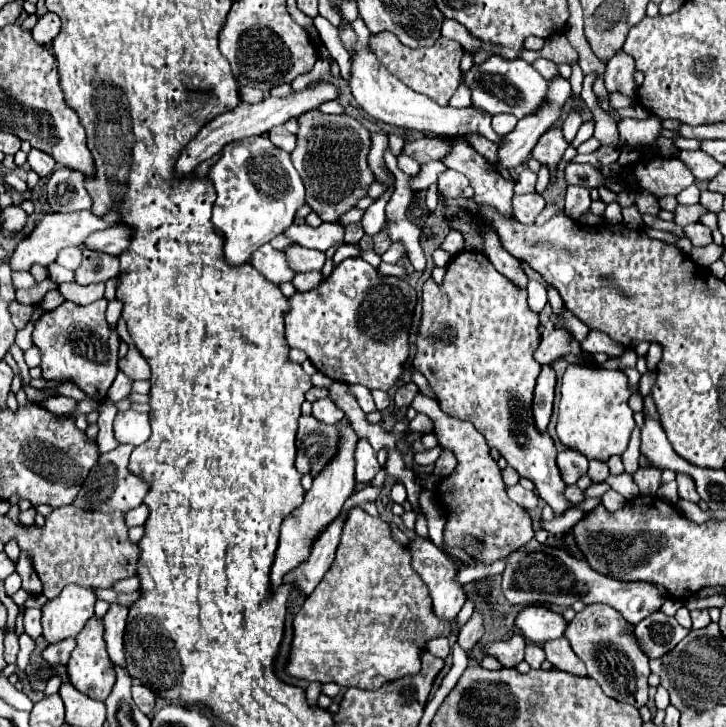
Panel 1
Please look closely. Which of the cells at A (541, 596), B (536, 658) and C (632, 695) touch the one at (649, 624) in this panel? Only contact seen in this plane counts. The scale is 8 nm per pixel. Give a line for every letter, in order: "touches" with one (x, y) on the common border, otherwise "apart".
A: touches (647, 616)
B: apart
C: touches (639, 644)

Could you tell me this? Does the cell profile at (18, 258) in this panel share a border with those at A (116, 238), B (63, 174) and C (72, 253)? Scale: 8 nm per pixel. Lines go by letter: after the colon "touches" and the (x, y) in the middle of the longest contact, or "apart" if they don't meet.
A: touches (98, 230)
B: touches (70, 212)
C: touches (64, 248)

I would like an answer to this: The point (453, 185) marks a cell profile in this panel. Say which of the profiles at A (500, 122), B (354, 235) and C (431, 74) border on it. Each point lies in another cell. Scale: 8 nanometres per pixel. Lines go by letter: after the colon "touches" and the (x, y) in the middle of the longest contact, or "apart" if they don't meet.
A: apart
B: apart
C: apart

